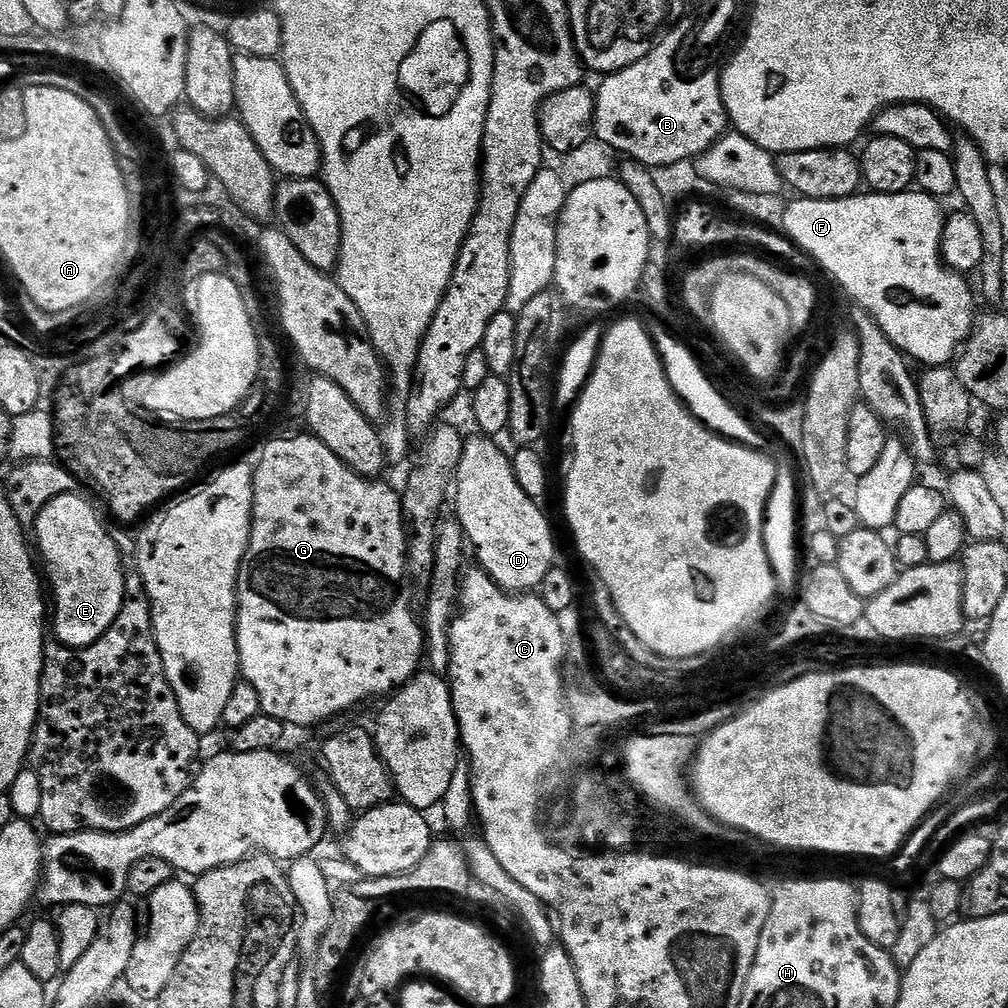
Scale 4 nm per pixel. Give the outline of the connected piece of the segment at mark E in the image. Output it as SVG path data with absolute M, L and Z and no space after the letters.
M70 491L46 502L46 506L36 513L34 521L35 551L50 597L50 632L56 635L60 643L57 645L68 650L85 648L98 642L98 638L110 630L126 604L120 552L115 542L104 533L103 526L95 520L95 510L76 495L75 491Z

